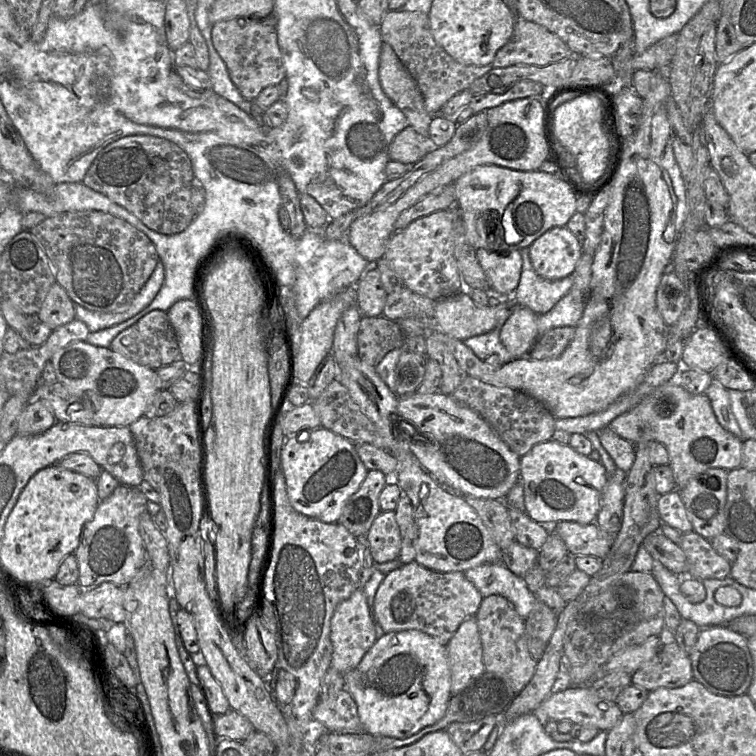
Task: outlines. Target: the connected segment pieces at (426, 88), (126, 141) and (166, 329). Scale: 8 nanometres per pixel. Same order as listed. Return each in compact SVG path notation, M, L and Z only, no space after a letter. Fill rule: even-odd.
M388 11L380 26L383 43L389 44L415 79L424 98L426 110L435 116L456 94L489 72L491 65L465 65L452 58L434 39L427 14L420 11Z
M135 134L107 145L89 167L82 183L108 197L135 215L151 230L172 235L184 231L196 217L191 203L197 184L192 164L186 152L175 143L157 136Z
M161 310L151 311L134 325L119 333L113 339L110 349L153 370L182 360L175 331L169 321L167 312Z

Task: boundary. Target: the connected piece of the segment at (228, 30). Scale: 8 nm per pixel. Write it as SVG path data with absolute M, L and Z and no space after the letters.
M273 14L265 18L240 17L217 22L212 26L211 35L232 82L245 99L254 101L264 88L278 85L286 77Z

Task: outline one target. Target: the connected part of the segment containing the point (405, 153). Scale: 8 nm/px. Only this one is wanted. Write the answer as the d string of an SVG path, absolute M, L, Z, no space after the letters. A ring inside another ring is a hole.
M408 126L398 133L389 146L389 158L412 166L433 150L430 138L424 138Z

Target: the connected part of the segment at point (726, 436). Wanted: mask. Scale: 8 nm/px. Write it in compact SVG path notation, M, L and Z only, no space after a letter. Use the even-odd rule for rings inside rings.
M669 381L627 412L613 419L608 427L631 443L660 442L669 455L675 490L683 489L689 479L709 468L727 471L741 467L742 438L725 430L717 421L706 394L694 395L677 381Z

